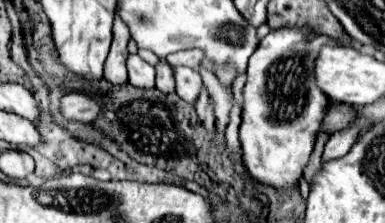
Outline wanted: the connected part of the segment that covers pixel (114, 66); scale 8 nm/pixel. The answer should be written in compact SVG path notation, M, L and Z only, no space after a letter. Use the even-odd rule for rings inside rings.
M116 17L114 21L114 41L106 59L106 67L104 67L104 79L110 85L128 85L128 69L126 69L126 59L128 59L128 27L124 27L124 21L120 21L120 17Z

